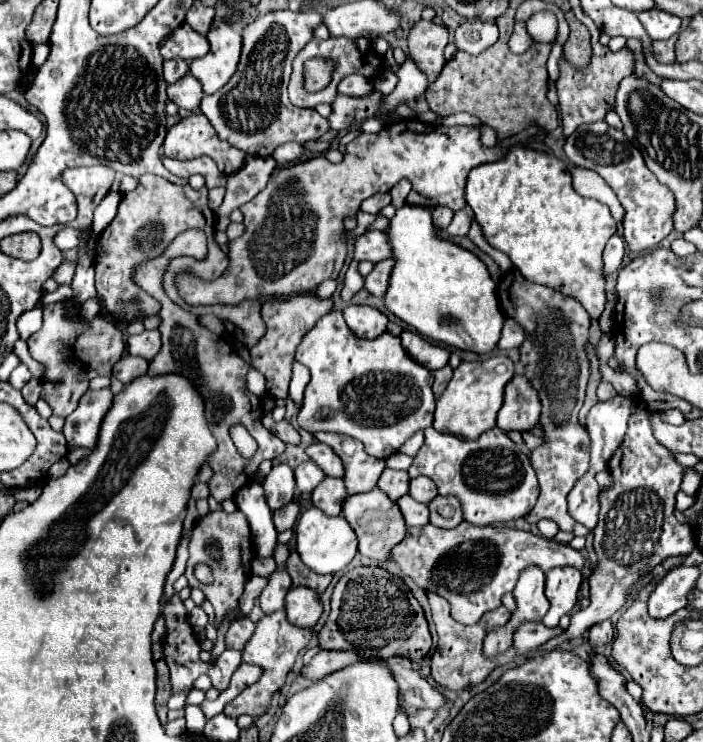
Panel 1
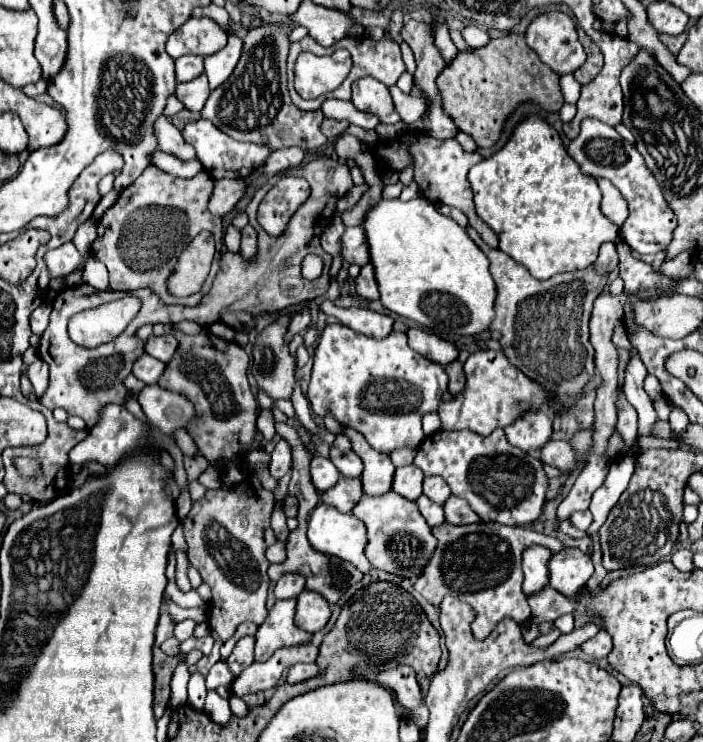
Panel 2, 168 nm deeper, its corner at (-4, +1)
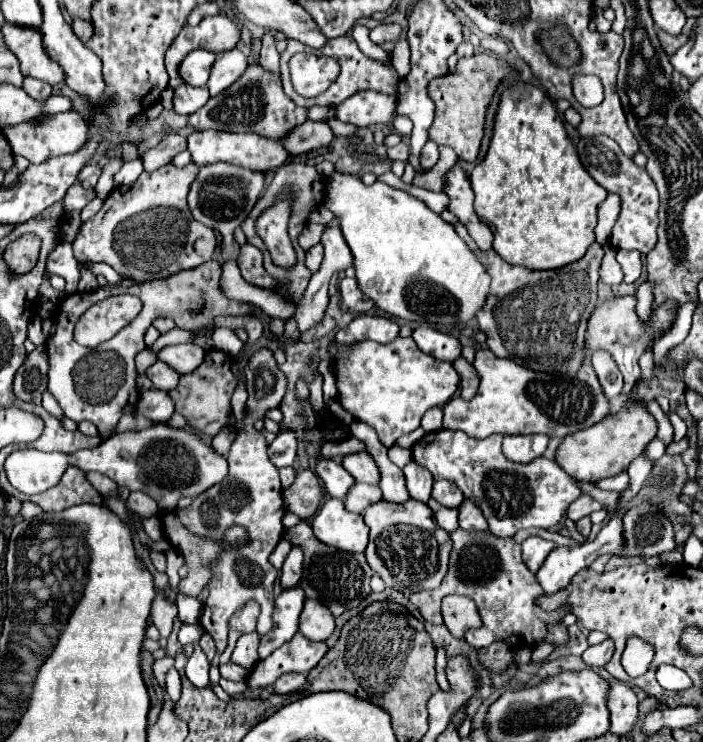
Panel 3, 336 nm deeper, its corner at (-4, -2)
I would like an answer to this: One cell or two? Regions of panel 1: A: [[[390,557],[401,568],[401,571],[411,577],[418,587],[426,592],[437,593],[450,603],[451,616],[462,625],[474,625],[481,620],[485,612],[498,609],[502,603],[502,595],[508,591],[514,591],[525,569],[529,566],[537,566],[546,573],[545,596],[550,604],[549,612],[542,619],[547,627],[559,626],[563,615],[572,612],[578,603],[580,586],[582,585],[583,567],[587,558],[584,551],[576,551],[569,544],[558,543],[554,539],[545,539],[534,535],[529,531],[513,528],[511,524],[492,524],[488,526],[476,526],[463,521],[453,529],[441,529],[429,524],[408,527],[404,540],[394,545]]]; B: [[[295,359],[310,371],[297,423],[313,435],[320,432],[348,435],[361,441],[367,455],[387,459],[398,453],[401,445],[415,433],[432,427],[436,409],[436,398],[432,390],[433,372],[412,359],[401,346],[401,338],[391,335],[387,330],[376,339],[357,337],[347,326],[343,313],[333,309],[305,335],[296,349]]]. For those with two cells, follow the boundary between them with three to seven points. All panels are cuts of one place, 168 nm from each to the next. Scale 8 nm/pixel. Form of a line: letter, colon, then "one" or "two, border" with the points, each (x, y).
A: two, border (580, 572), (573, 566), (554, 566), (547, 573)
B: one

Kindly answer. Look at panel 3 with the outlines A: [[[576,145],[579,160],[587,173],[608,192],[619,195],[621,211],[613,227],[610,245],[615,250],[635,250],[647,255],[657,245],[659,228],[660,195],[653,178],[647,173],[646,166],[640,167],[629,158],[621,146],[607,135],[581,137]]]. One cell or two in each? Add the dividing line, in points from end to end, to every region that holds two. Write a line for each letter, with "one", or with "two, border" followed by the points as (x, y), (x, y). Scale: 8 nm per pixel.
A: one

